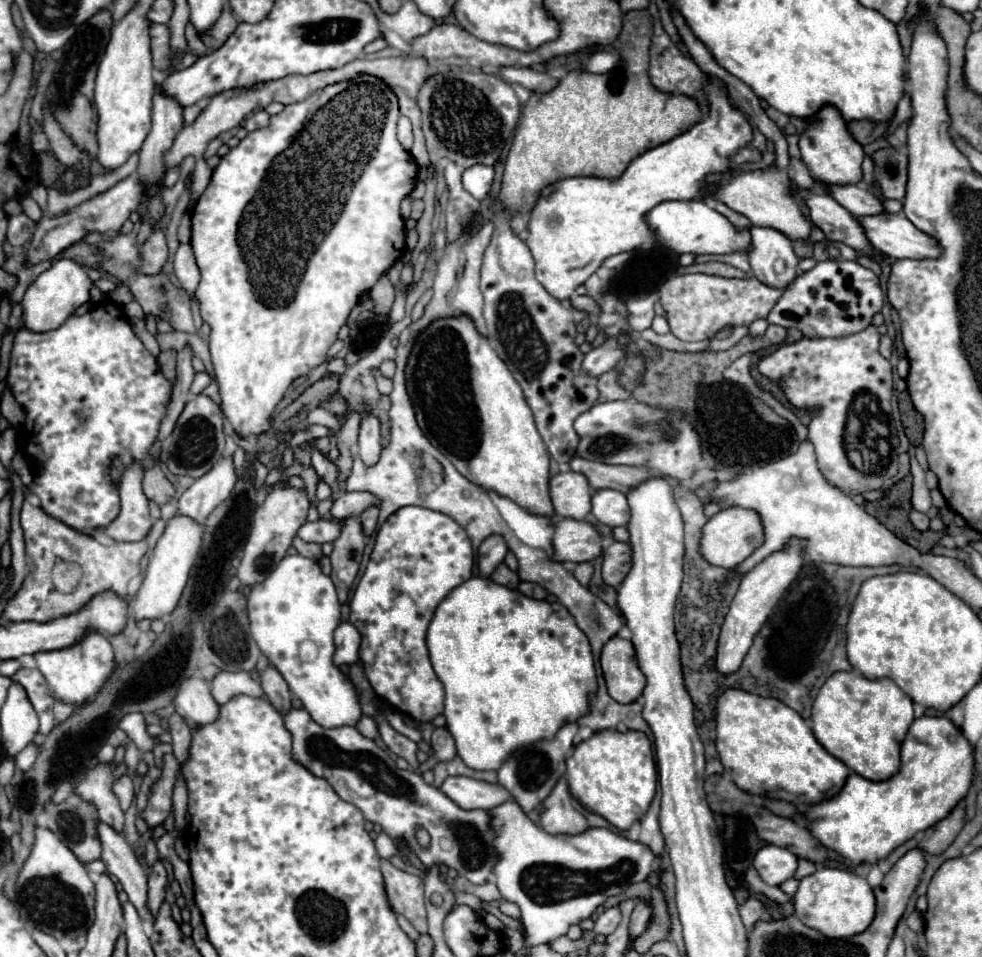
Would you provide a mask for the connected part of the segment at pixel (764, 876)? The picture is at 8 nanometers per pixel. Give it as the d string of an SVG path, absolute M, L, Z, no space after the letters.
M763 846L753 858L753 866L765 884L779 886L793 878L797 870L797 856L793 856L787 848Z

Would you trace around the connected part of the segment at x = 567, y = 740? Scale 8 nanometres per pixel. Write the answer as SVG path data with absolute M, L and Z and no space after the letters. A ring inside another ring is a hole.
M577 722L563 724L559 728L559 732L551 740L539 740L539 742L535 742L531 746L515 750L503 762L503 766L497 770L499 784L503 788L507 788L515 796L517 804L525 812L535 810L535 806L541 804L545 800L545 796L549 796L549 792L553 790L553 786L557 784L557 780L563 776L563 772L565 772L565 760L567 760L569 750L573 748L573 736L577 734L577 728L579 728Z

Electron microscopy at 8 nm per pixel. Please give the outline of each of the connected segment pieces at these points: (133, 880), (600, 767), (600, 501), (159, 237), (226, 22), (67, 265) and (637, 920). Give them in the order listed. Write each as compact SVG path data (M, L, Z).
M99 822L99 838L103 844L101 860L107 864L107 872L119 878L141 920L151 922L153 916L147 906L147 870L139 864L127 840L103 822Z
M601 730L575 746L567 760L567 784L571 794L591 812L603 816L619 830L643 818L657 790L657 768L651 742L637 730Z
M597 490L593 494L591 514L597 522L607 526L625 526L629 522L629 504L627 496L619 490Z
M155 228L153 234L147 238L147 242L141 246L141 250L143 250L141 274L159 274L167 260L167 240L163 232Z
M225 8L221 18L215 22L215 26L209 32L201 34L201 40L209 50L217 50L217 48L221 48L221 44L225 44L225 40L229 38L229 34L233 34L235 28L237 28L237 20L235 20L233 12L231 12L231 8Z
M55 260L53 266L49 270L45 270L43 274L39 274L35 278L35 282L27 288L21 306L23 306L23 326L29 332L49 332L59 328L81 304L85 304L89 300L89 288L93 286L93 282L89 280L89 276L85 274L85 270L81 270L81 266L73 260Z
M637 898L637 906L635 906L635 910L631 914L631 922L629 922L629 938L631 940L639 938L645 932L649 918L651 918L651 906L647 904L645 898Z

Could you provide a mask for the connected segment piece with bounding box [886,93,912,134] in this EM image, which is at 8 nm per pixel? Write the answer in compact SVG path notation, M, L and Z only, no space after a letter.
M905 93L905 96L899 101L895 117L892 120L890 127L886 134L892 133L899 125L908 122L912 116L911 99L910 96Z

